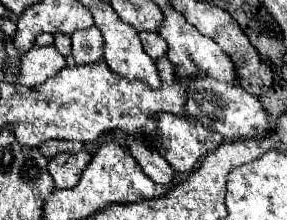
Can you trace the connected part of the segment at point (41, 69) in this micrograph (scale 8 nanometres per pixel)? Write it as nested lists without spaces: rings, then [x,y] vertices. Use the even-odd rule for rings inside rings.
[[[31,47],[21,61],[21,73],[17,83],[25,87],[35,87],[45,79],[53,77],[65,67],[65,57],[53,47]]]

